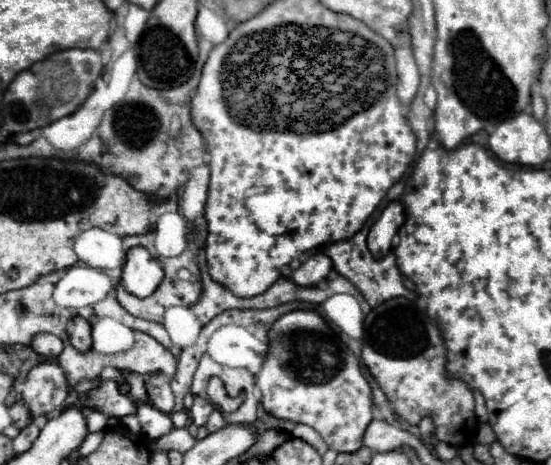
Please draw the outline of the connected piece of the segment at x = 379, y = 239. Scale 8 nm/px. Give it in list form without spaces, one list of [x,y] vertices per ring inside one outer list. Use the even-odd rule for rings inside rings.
[[[390,201],[382,211],[378,223],[368,233],[368,249],[376,259],[384,257],[392,249],[392,237],[404,225],[404,205],[400,201]]]

